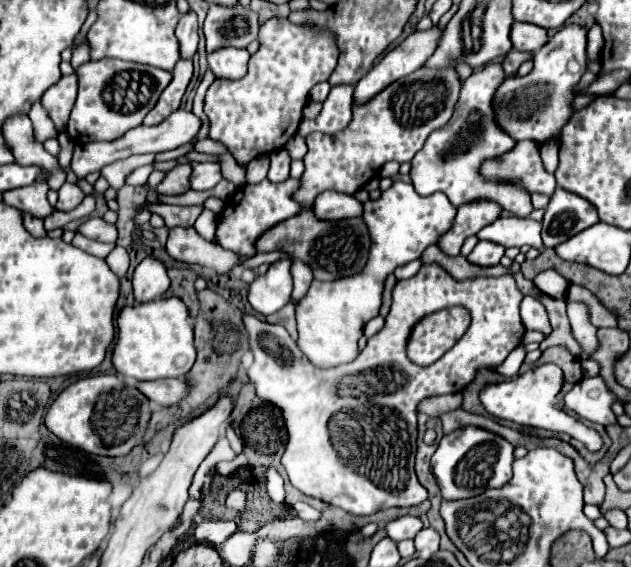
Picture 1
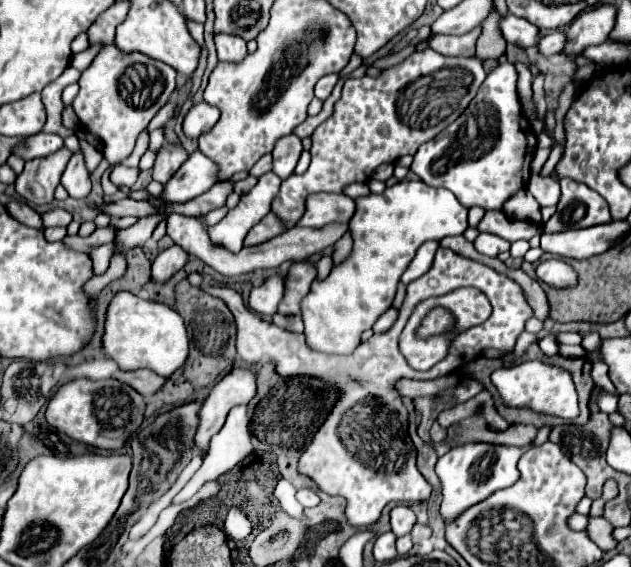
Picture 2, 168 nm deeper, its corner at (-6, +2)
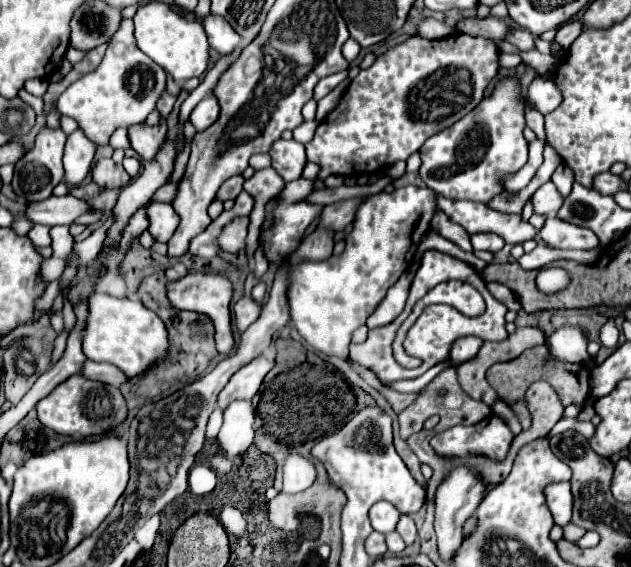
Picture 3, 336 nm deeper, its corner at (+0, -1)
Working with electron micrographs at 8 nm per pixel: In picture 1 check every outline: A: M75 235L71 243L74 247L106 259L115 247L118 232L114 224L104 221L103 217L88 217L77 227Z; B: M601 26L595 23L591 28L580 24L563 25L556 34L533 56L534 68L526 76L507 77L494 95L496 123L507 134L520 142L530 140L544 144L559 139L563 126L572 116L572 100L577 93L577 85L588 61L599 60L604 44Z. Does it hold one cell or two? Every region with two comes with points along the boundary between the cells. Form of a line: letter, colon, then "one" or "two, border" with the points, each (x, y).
A: two, border (76, 233), (95, 240), (114, 243)
B: two, border (589, 28), (586, 35), (586, 56), (589, 59)

